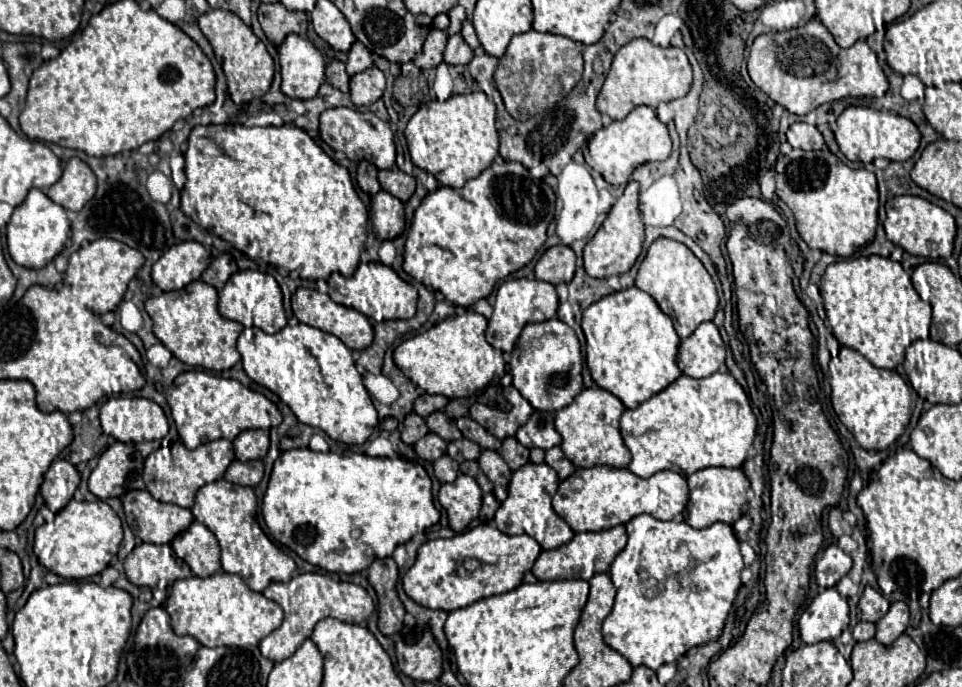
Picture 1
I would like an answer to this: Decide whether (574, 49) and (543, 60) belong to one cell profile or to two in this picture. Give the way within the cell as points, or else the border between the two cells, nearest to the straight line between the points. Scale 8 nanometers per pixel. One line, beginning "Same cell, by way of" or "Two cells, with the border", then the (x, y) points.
Same cell, by way of (560, 59)

